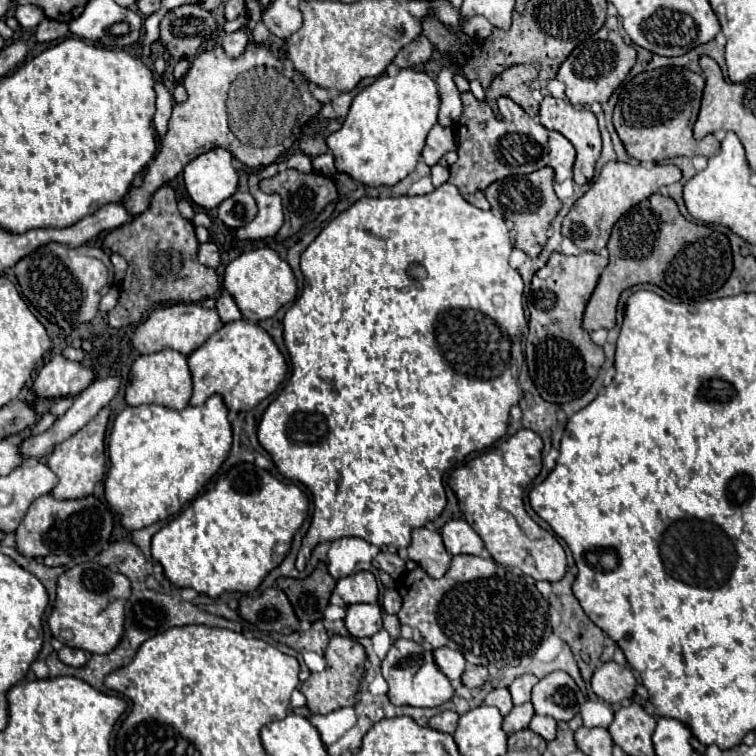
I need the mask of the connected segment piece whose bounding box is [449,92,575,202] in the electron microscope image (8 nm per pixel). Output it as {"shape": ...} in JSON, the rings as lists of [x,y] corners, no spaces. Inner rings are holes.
{"shape":[[[471,92],[461,94],[463,100],[463,116],[459,120],[457,134],[459,134],[459,150],[457,162],[449,168],[451,178],[449,182],[459,188],[459,194],[473,202],[475,190],[485,190],[491,182],[501,180],[513,174],[529,174],[543,166],[551,166],[555,170],[557,182],[563,182],[573,176],[573,162],[575,162],[575,148],[573,144],[559,132],[547,130],[535,118],[529,118],[521,106],[517,106],[509,98],[499,98],[501,120],[495,120],[487,102],[479,102]]]}

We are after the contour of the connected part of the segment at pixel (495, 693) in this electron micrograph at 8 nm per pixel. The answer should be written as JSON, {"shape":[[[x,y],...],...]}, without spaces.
{"shape":[[[495,688],[495,690],[491,690],[491,692],[487,694],[487,698],[485,698],[485,704],[499,708],[499,712],[501,712],[503,716],[509,714],[511,708],[513,708],[511,694],[509,694],[507,688]]]}

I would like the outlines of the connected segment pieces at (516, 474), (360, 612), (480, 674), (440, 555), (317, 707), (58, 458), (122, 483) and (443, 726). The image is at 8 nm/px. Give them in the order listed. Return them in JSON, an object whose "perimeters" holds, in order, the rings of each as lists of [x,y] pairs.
{"perimeters":[[[[521,428],[497,448],[479,454],[467,460],[463,466],[459,466],[451,474],[449,486],[457,494],[461,512],[465,514],[467,522],[483,538],[485,548],[491,552],[495,562],[519,568],[523,574],[535,580],[557,582],[565,576],[567,570],[565,550],[553,534],[543,530],[523,510],[523,486],[529,486],[539,474],[541,450],[541,436],[533,430]]],[[[353,604],[347,608],[345,616],[347,630],[355,638],[373,636],[383,628],[383,616],[379,604]]],[[[467,666],[463,674],[463,684],[467,688],[475,688],[475,686],[483,686],[487,678],[489,678],[489,672],[485,666]]],[[[415,528],[413,530],[411,546],[407,548],[409,558],[415,560],[429,576],[441,578],[451,564],[451,556],[445,550],[441,534],[429,528]]],[[[333,636],[327,650],[325,650],[325,662],[327,668],[323,672],[313,672],[301,686],[299,690],[305,694],[307,698],[307,708],[313,714],[329,714],[337,708],[343,706],[353,706],[355,704],[355,694],[359,692],[359,678],[357,674],[365,672],[365,664],[367,664],[367,654],[365,648],[349,638],[349,636]]],[[[105,406],[85,428],[75,432],[65,442],[59,442],[57,446],[53,446],[53,452],[47,458],[47,466],[59,478],[59,484],[51,492],[57,500],[73,500],[73,498],[89,496],[93,492],[95,484],[99,484],[103,480],[103,474],[105,474],[105,430],[107,430],[109,414],[111,414],[111,410],[109,410],[109,406]]],[[[213,394],[201,406],[185,406],[183,410],[149,404],[135,408],[127,406],[117,414],[109,436],[109,474],[105,480],[105,498],[111,510],[121,516],[121,524],[125,528],[137,530],[159,520],[167,520],[201,492],[231,450],[231,424],[227,414],[229,410],[219,394]]],[[[445,710],[437,716],[433,716],[429,720],[429,728],[433,730],[441,730],[441,732],[447,732],[447,734],[453,734],[455,728],[457,728],[457,720],[459,720],[459,714],[453,712],[453,710]]]]}

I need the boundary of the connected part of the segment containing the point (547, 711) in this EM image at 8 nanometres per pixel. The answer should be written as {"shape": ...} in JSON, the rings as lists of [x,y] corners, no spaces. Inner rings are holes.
{"shape":[[[553,672],[533,686],[531,702],[535,714],[569,722],[585,702],[585,694],[567,672]]]}

